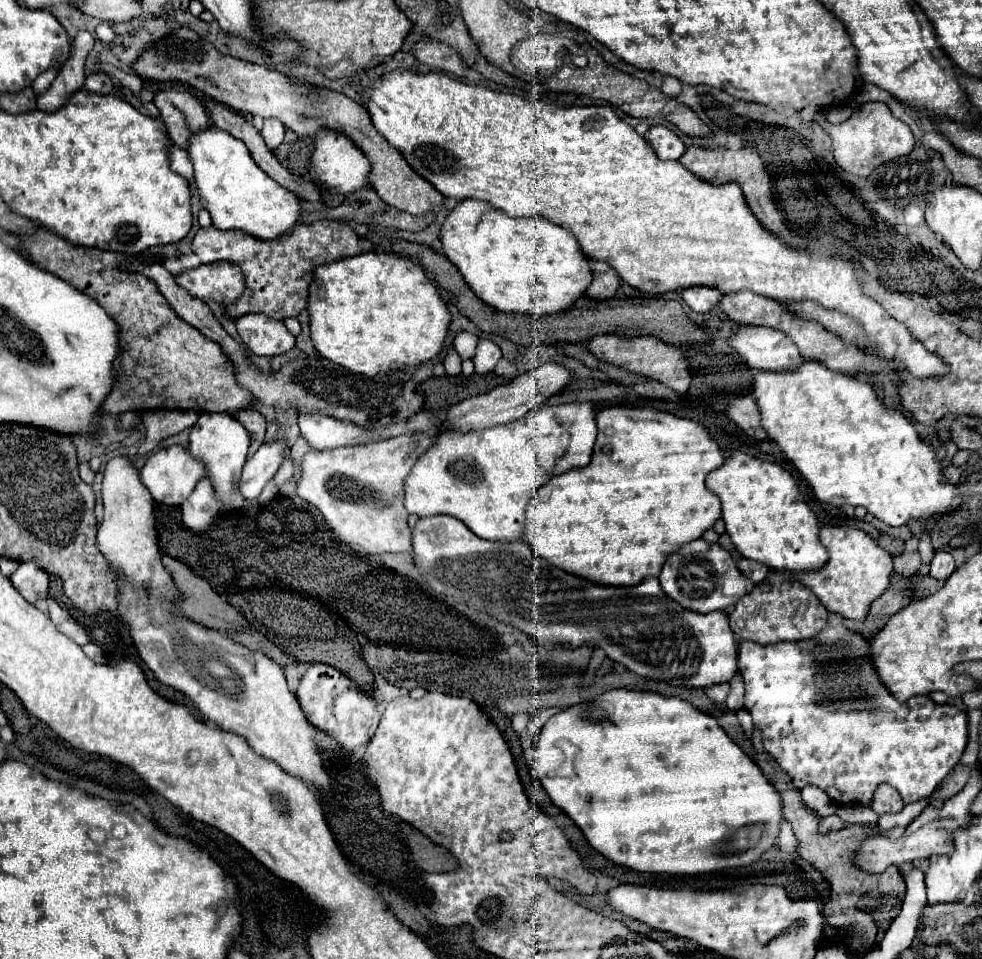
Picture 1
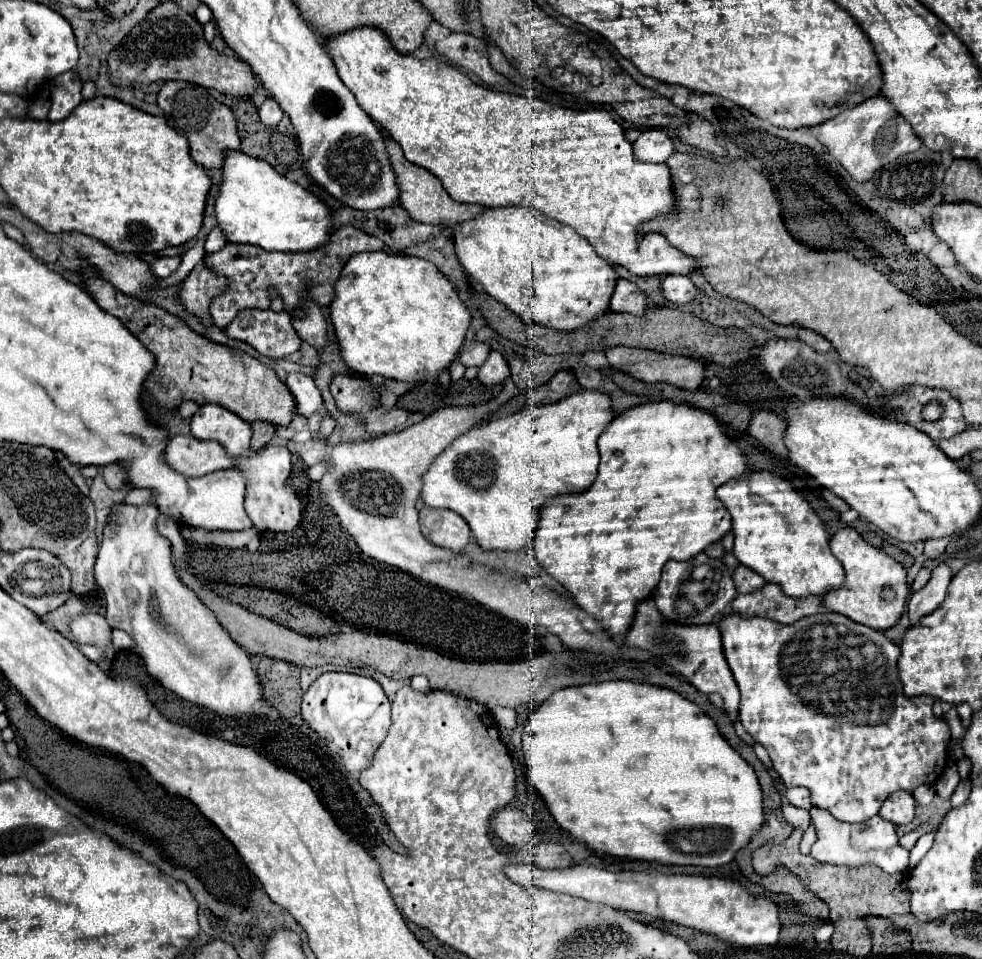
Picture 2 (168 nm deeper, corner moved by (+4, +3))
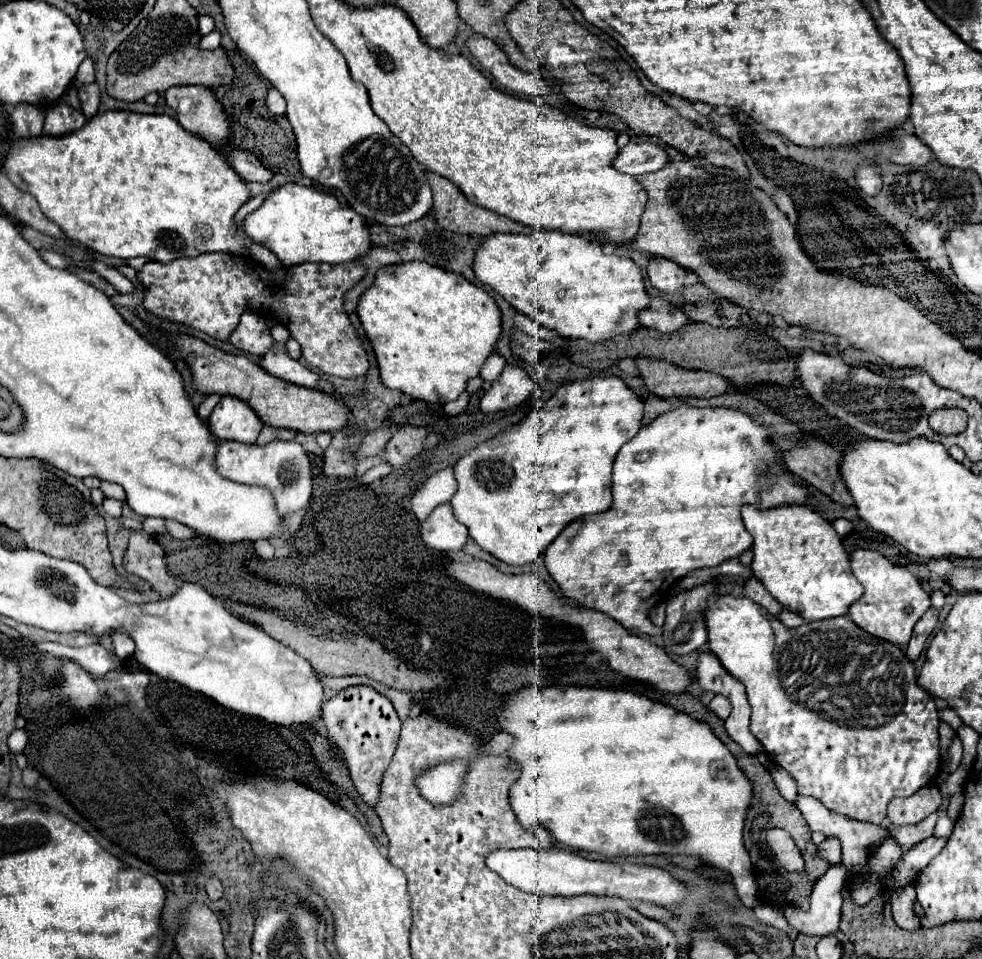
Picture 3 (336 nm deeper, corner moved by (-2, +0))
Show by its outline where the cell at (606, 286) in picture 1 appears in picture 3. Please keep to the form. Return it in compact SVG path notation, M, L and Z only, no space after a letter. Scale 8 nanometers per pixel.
M652 297L650 309L640 313L640 323L644 327L658 329L662 333L674 333L680 327L684 327L686 323L690 323L690 319L686 317L686 313L682 309L678 309L670 301L660 299L660 297Z

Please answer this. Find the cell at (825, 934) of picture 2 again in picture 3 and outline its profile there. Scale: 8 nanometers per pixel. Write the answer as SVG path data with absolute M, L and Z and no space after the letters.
M832 865L814 883L814 889L812 889L812 895L810 895L810 909L802 911L802 909L792 909L792 905L790 905L790 907L786 907L786 921L804 935L824 937L824 935L830 935L830 933L838 931L840 907L842 907L842 889L844 889L846 881L848 881L848 869L844 865Z

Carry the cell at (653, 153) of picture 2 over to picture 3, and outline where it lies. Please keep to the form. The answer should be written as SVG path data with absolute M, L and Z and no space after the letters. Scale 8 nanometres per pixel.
M628 143L620 147L616 159L612 161L612 167L616 167L620 173L628 175L642 175L650 171L658 171L660 167L668 165L668 157L664 149L660 149L654 143Z

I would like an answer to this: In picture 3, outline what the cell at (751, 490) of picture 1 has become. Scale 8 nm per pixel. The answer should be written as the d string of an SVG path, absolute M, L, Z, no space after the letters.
M744 505L742 519L750 535L754 537L752 553L752 573L762 585L772 593L772 597L788 611L798 613L806 621L818 621L818 619L830 619L846 615L848 609L864 595L864 587L856 581L856 577L850 571L850 555L846 553L840 537L832 529L828 521L820 517L814 509L806 505L784 505L774 507L768 511L760 511L752 505Z

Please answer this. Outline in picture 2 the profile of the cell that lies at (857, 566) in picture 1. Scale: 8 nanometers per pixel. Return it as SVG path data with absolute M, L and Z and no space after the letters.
M854 528L838 530L830 538L830 550L840 560L846 572L846 580L840 588L832 588L822 596L824 606L830 612L842 614L858 624L864 624L876 630L886 630L894 626L904 610L906 592L908 592L904 566L898 564L880 548L874 548L872 544L868 544Z

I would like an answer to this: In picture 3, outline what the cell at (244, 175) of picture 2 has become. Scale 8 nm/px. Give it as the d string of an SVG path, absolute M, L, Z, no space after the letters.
M296 183L278 187L258 211L244 219L242 227L256 243L268 247L286 267L306 261L330 265L348 263L364 257L372 247L368 223L362 215L352 207L340 205L334 195Z

